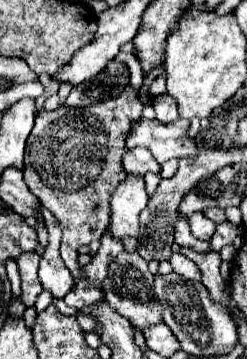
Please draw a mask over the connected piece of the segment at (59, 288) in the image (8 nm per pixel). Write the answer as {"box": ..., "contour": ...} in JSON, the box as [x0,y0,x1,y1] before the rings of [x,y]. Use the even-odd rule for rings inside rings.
{"box":[40,206,74,298],"contour":[[[44,206],[40,210],[44,216],[44,226],[48,230],[48,246],[44,248],[44,254],[40,260],[40,280],[42,280],[42,286],[54,294],[54,298],[64,298],[68,290],[72,290],[74,282],[72,282],[72,274],[64,266],[58,252],[60,224],[50,210],[44,210]]]}

